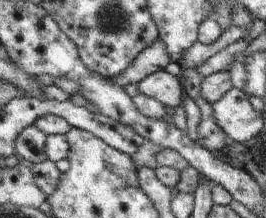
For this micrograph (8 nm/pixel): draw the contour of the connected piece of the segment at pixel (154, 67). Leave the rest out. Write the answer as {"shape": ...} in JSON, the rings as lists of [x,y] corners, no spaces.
{"shape":[[[155,41],[153,45],[149,45],[147,49],[143,49],[131,63],[131,67],[127,67],[123,71],[123,75],[119,77],[113,77],[111,81],[125,87],[127,83],[139,83],[143,81],[145,77],[153,75],[153,73],[159,73],[165,69],[165,65],[171,63],[169,59],[169,53],[165,49],[165,43],[163,41]]]}

